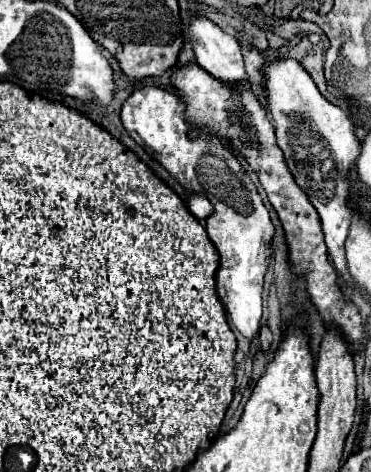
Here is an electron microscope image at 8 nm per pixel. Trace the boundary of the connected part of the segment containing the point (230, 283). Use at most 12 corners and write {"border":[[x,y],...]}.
{"border":[[141,87],[121,121],[215,211],[217,297],[253,339],[273,223],[217,137],[189,137],[179,95]]}

